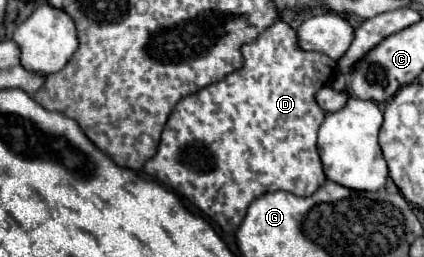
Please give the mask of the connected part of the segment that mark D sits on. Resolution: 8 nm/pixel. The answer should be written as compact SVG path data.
M276 21L254 41L242 45L242 57L242 69L184 97L174 107L164 125L156 155L144 163L148 177L186 197L228 233L240 227L248 205L256 197L278 189L306 197L326 181L316 151L316 133L326 113L314 103L314 91L328 85L338 67L328 55L298 51L294 47L294 29L282 21Z

